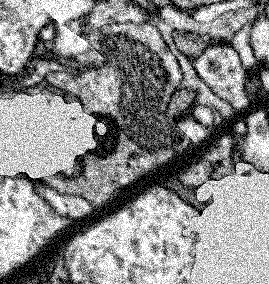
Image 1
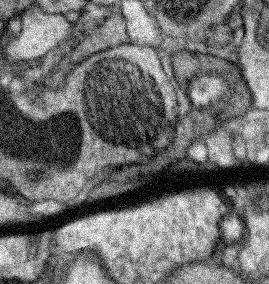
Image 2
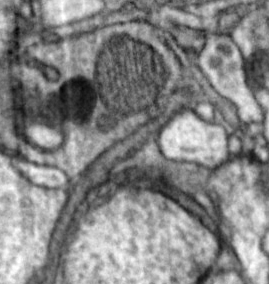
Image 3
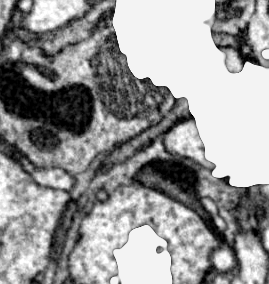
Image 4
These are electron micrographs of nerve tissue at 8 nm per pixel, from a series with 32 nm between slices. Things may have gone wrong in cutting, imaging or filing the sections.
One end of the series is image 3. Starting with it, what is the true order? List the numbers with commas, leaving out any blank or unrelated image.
3, 1, 4, 2

